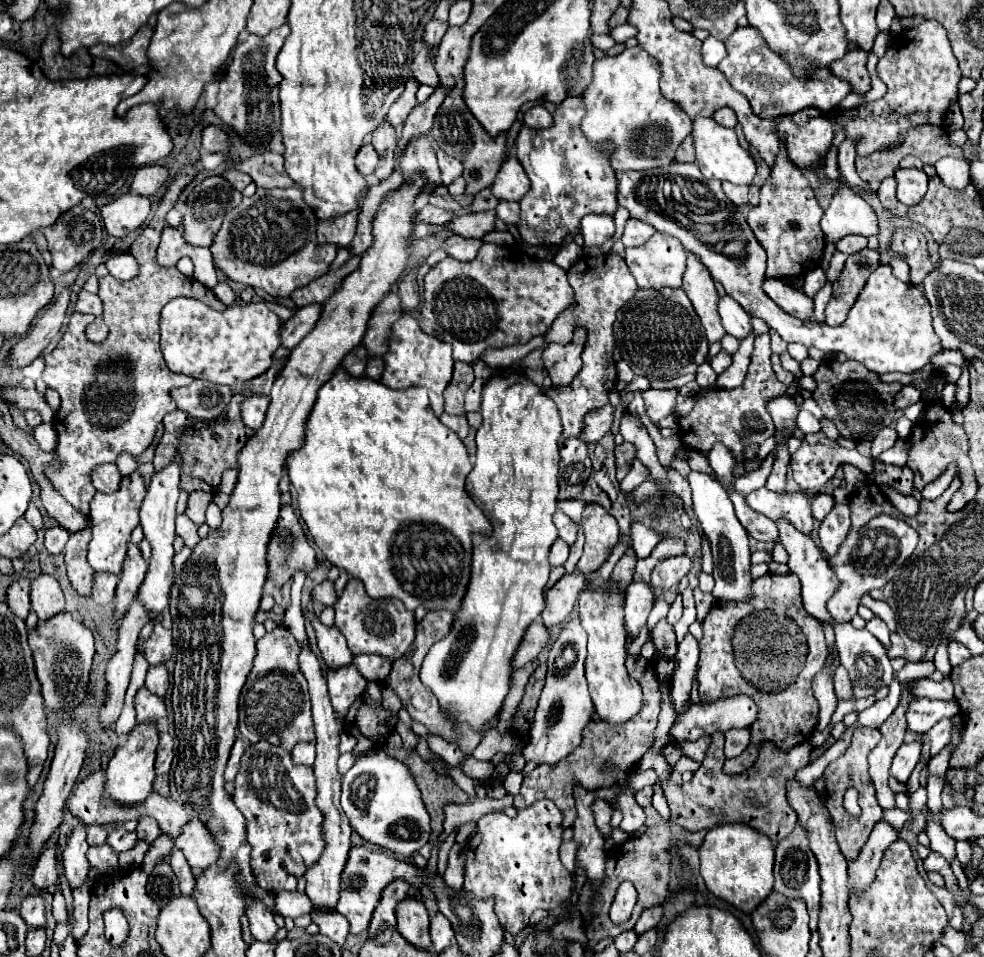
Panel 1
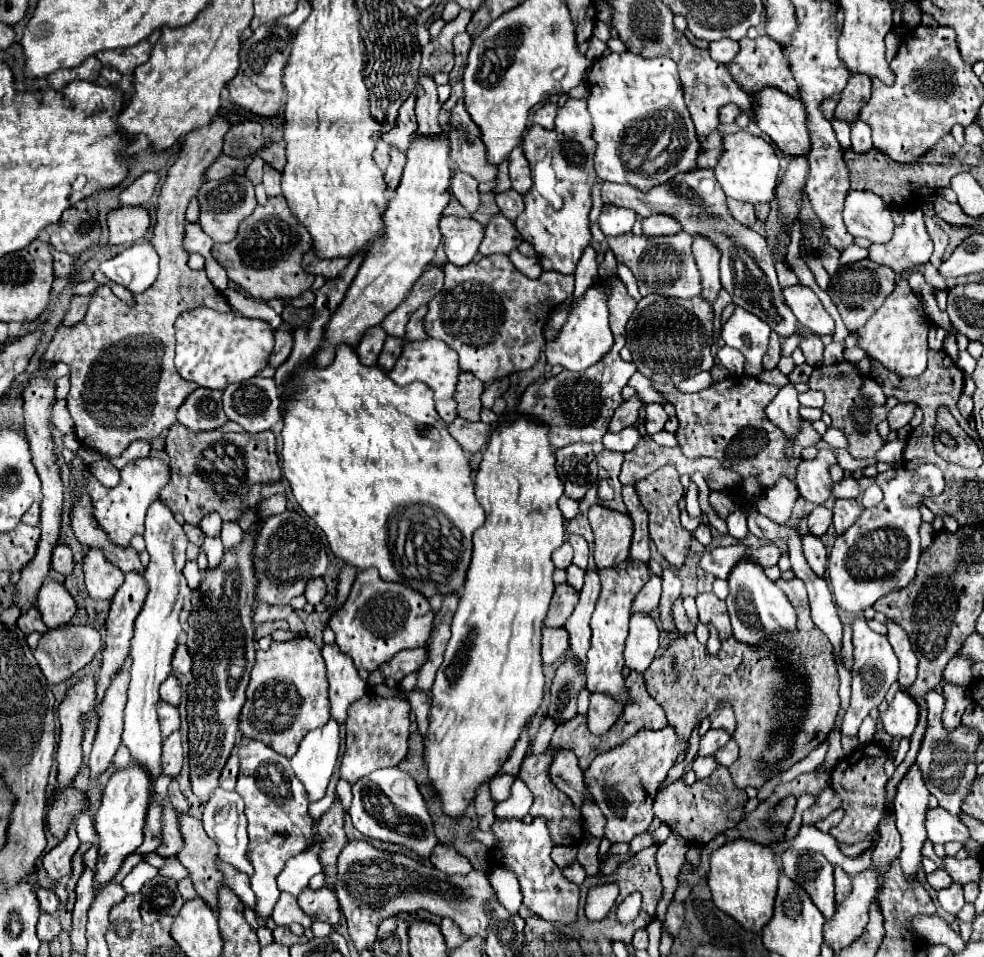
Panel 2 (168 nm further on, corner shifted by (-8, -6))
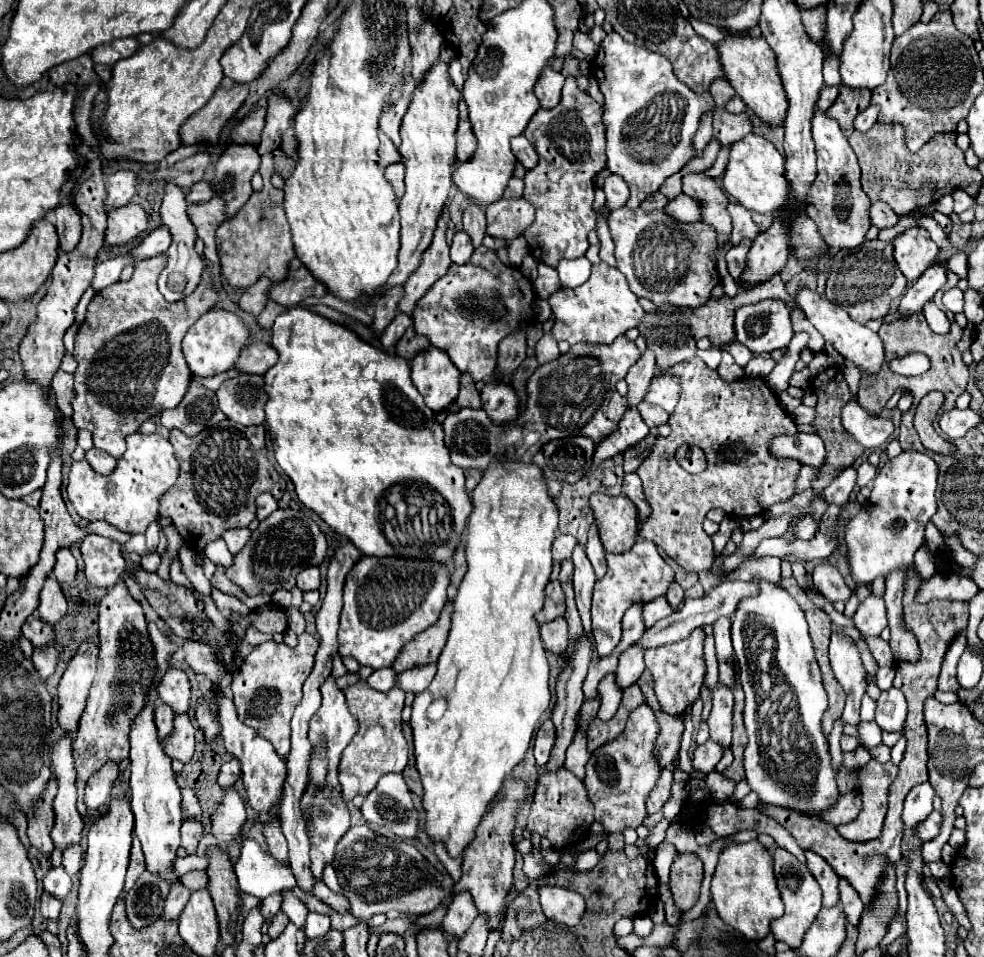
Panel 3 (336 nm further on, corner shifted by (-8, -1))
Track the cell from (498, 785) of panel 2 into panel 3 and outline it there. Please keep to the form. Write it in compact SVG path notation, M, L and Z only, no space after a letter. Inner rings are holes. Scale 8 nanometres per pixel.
M440 843L440 845L434 845L434 853L436 853L436 857L440 859L440 863L446 867L446 871L448 871L448 875L454 879L454 881L458 881L460 879L460 857L456 857L456 859L452 859L446 851L444 851L444 845Z

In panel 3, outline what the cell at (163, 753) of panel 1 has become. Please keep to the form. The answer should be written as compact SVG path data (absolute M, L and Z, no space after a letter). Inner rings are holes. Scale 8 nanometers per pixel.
M188 713L174 715L174 729L168 737L162 739L162 749L170 759L188 763L194 753L194 727Z

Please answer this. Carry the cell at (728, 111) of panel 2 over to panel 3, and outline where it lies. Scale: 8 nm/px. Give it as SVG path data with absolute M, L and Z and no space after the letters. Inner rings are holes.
M716 79L710 85L710 93L712 93L712 97L714 97L714 101L716 101L718 107L724 107L736 95L736 91L732 89L732 85L728 85L726 79Z

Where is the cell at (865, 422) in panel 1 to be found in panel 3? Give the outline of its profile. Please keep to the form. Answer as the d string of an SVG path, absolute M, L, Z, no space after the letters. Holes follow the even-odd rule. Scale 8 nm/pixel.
M828 367L826 371L822 371L820 375L816 375L816 377L812 379L812 389L814 389L814 393L818 395L818 403L816 403L816 407L814 407L814 409L816 409L816 421L814 421L812 425L814 425L814 429L816 429L816 433L818 433L818 437L824 441L824 447L828 449L828 461L824 461L824 465L818 467L818 477L812 481L812 489L814 489L814 493L816 493L816 499L810 503L810 513L808 513L810 517L820 519L820 517L824 515L826 507L828 507L820 493L824 491L824 487L828 487L828 485L834 481L834 477L838 477L838 473L842 473L846 467L850 467L850 465L854 463L854 459L864 453L864 447L858 445L858 443L854 441L854 437L846 433L846 429L842 427L842 421L840 421L840 411L842 411L842 407L844 407L844 405L850 401L850 397L852 397L852 393L850 393L850 389L848 389L848 383L846 383L846 379L844 379L844 375L842 375L842 369L838 369L838 367Z

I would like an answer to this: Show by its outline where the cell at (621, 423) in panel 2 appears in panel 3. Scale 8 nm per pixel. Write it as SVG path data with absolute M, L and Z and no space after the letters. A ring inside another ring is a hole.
M646 349L626 375L626 381L628 381L628 397L626 399L628 399L630 407L638 405L640 399L646 395L650 379L654 377L654 371L656 371L656 357L650 349Z

